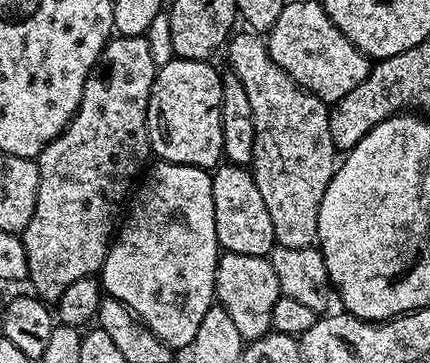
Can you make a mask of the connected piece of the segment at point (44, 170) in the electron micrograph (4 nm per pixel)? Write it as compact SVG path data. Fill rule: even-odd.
M119 34L108 40L82 89L82 101L68 122L68 128L40 154L38 201L22 238L28 262L27 282L32 283L31 290L36 298L49 305L55 305L74 281L95 276L103 267L117 226L116 214L119 211L121 214L134 184L149 162L148 102L156 80L158 59L152 56L152 47L146 40L144 35Z

